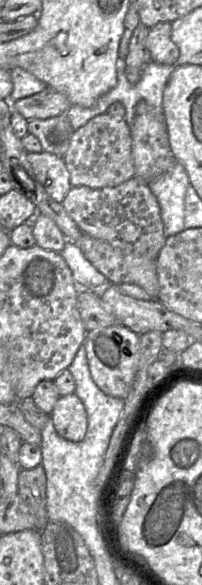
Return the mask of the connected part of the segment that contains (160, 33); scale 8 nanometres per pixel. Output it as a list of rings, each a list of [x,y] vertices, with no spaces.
[[[161,22],[150,28],[147,47],[151,61],[158,64],[172,64],[179,57],[179,49],[171,40],[172,22]]]

